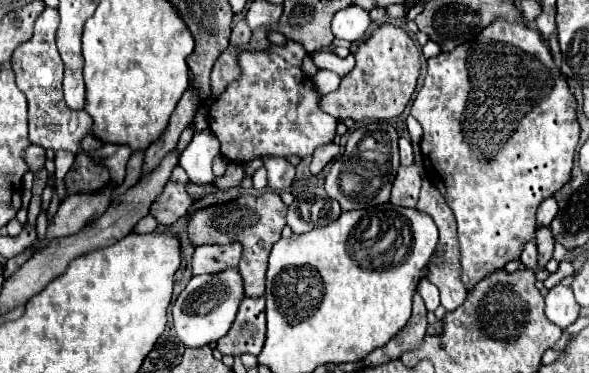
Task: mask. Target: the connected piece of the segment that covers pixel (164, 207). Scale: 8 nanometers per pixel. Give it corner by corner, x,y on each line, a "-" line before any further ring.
175,166
169,182
165,184
163,192
159,194
159,198
151,204
151,216
155,216
155,220
163,226
171,226
173,222
177,222
181,216
185,216
185,212
189,210
189,206
193,204
191,196
185,190
187,184
187,174
183,172
183,168

